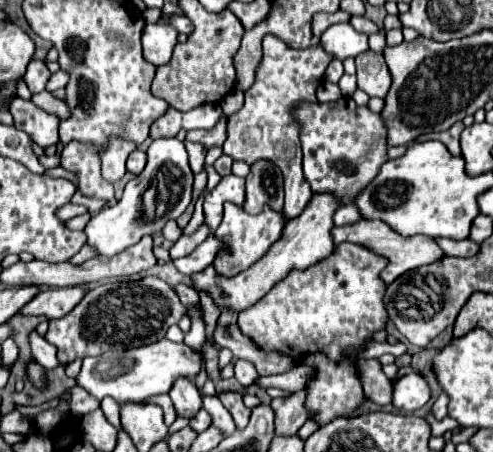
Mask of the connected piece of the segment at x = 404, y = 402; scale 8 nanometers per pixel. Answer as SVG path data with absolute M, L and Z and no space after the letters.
M409 375L393 385L393 407L403 411L421 409L431 399L431 389L421 375Z

